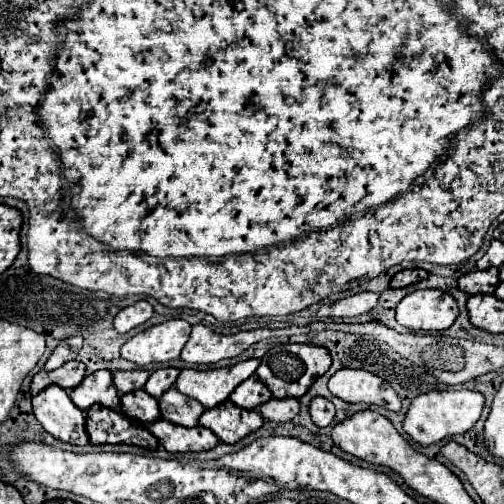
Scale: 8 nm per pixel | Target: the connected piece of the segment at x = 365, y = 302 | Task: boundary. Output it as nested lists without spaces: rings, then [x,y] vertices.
[[[357,293],[319,307],[317,317],[359,317],[377,305],[377,293]]]

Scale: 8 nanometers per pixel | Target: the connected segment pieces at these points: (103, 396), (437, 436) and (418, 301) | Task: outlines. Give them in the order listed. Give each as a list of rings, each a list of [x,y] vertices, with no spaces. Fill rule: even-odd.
[[[95,371],[87,375],[81,385],[71,391],[71,399],[79,409],[89,409],[91,405],[103,405],[115,409],[119,405],[119,393],[113,387],[109,371]]]
[[[431,391],[431,393],[423,393],[417,399],[413,399],[413,403],[409,405],[407,417],[403,421],[403,429],[407,431],[407,435],[417,441],[419,445],[433,445],[445,437],[457,435],[457,433],[467,433],[467,429],[471,429],[477,419],[481,417],[483,411],[483,395],[479,391]]]
[[[423,289],[405,295],[397,305],[399,325],[413,331],[441,331],[453,325],[459,309],[451,295],[439,289]]]

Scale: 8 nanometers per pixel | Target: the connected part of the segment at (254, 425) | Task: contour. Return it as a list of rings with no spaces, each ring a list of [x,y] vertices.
[[[225,401],[213,409],[207,409],[199,425],[211,429],[223,443],[237,443],[251,431],[257,431],[263,425],[263,419],[257,411],[241,409],[233,401]]]

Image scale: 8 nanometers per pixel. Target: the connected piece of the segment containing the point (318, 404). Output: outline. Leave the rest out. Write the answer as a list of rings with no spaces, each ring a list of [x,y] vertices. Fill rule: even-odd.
[[[313,397],[311,405],[309,405],[309,413],[317,427],[327,427],[335,417],[335,407],[325,397]]]

